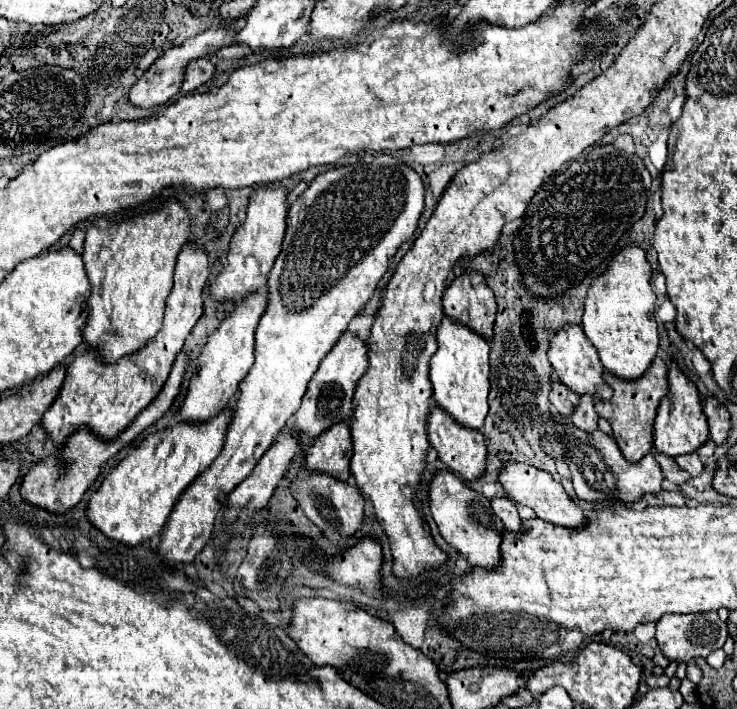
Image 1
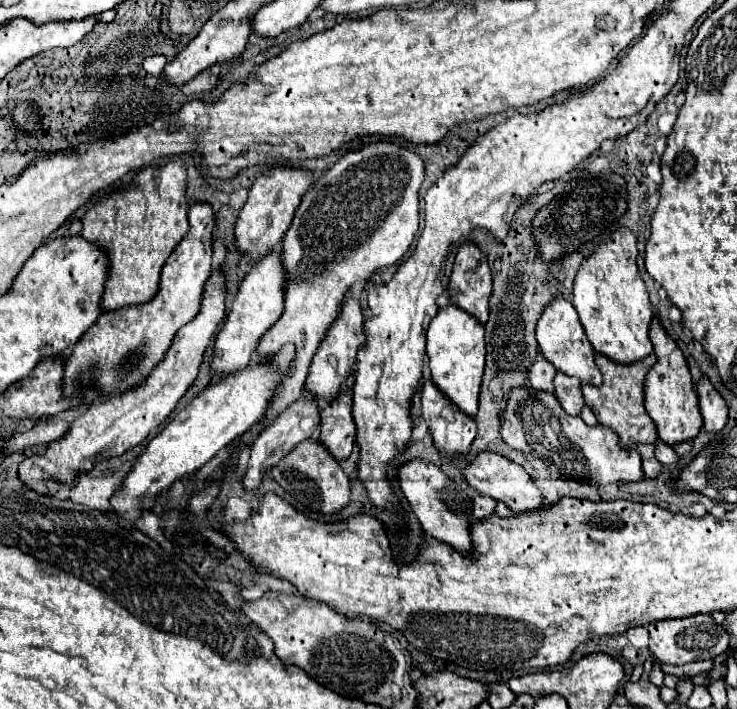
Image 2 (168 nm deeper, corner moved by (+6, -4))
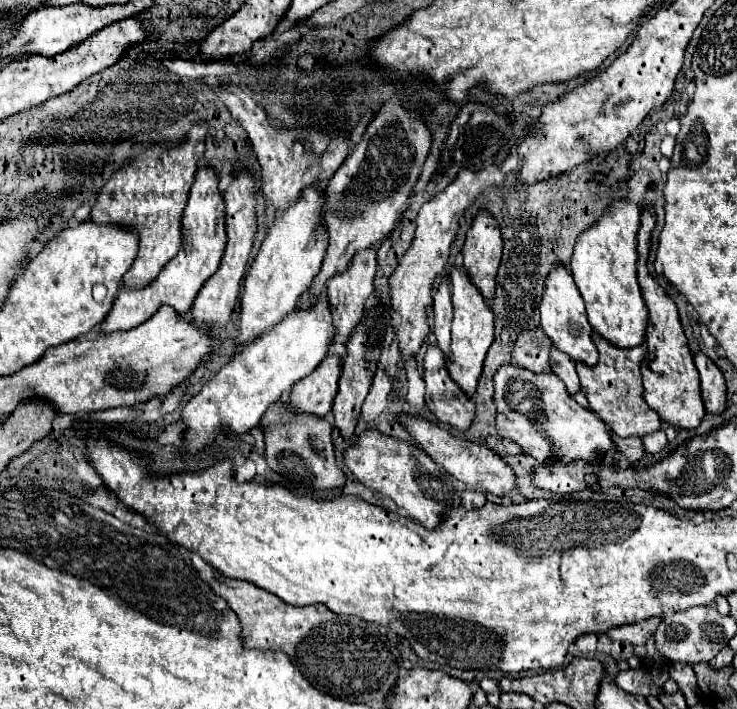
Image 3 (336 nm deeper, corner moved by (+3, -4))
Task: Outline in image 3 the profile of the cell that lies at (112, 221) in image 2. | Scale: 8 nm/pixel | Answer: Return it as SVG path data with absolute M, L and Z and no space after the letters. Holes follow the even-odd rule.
M203 122L193 126L189 130L187 142L177 148L145 148L133 164L121 168L101 188L89 220L95 224L117 224L133 230L139 236L139 252L131 268L123 276L123 288L145 288L157 278L163 264L179 252L183 242L181 216L187 206L187 194L205 150L205 134L207 124Z

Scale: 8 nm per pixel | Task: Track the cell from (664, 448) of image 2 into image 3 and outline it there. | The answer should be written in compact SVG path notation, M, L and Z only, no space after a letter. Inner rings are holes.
M661 430L661 432L655 432L655 434L645 436L643 438L643 446L645 446L645 450L649 454L659 454L661 450L667 448L667 436L665 436L665 432Z

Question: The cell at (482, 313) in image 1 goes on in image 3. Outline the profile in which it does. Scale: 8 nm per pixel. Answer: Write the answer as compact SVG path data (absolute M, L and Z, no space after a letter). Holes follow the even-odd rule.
M479 212L467 232L467 240L463 246L463 268L469 280L487 300L491 300L495 292L495 274L499 268L501 250L503 240L499 224L487 212Z

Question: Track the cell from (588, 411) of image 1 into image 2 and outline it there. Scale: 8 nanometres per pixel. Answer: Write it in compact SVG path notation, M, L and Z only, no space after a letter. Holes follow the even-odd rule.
M556 372L554 392L556 392L556 398L560 400L562 408L568 414L580 416L580 410L584 406L584 398L582 398L582 392L580 392L580 380L574 380L574 376L566 376L562 372Z

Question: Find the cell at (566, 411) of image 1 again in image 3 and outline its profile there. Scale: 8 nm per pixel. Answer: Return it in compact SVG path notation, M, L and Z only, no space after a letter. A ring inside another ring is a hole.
M541 328L525 330L513 348L513 362L529 372L551 372L549 352L551 340L541 332Z

